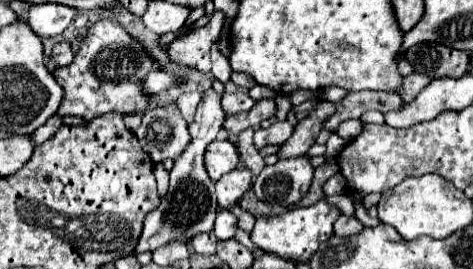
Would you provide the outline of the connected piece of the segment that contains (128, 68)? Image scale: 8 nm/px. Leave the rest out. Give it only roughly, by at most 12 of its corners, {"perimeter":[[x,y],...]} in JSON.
{"perimeter":[[119,23],[89,27],[53,71],[57,113],[143,113],[159,65]]}

